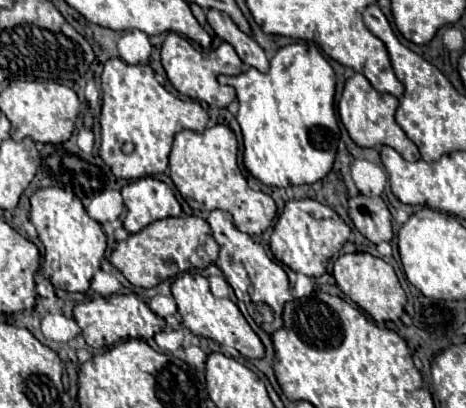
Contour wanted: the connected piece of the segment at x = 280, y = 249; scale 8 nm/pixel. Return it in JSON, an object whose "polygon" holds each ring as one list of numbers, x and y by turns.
{"polygon":[[291,200,285,204,275,224,269,248,273,256,285,266,289,266,293,272,317,278,325,272,329,258,337,254,349,238,351,238,351,228,329,206,323,206,315,200]]}

